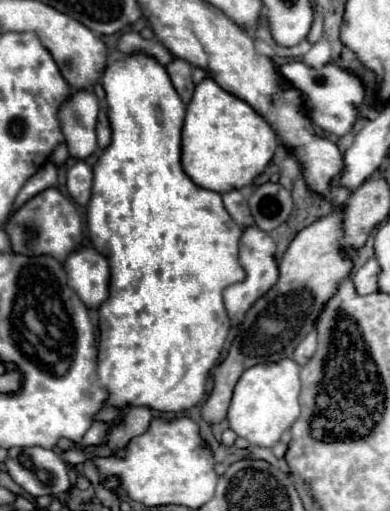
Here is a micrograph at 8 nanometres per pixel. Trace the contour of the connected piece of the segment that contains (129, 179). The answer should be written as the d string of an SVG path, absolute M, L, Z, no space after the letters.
M131 53L123 59L117 59L109 63L101 73L101 85L105 89L107 99L107 117L111 125L111 143L103 153L99 155L97 163L93 165L93 197L89 201L87 211L87 225L89 225L89 239L97 253L105 255L111 267L111 287L109 287L109 299L99 307L99 387L103 387L109 393L107 405L123 407L123 405L143 405L157 411L167 413L181 413L189 411L199 403L199 399L205 393L205 381L209 375L209 369L217 363L219 353L223 349L225 337L231 329L225 307L223 307L223 291L225 287L243 281L243 267L239 267L237 261L237 243L241 235L241 227L227 215L221 195L215 191L207 191L203 187L197 187L181 169L181 127L185 119L185 103L177 95L167 69L151 55L143 53Z

